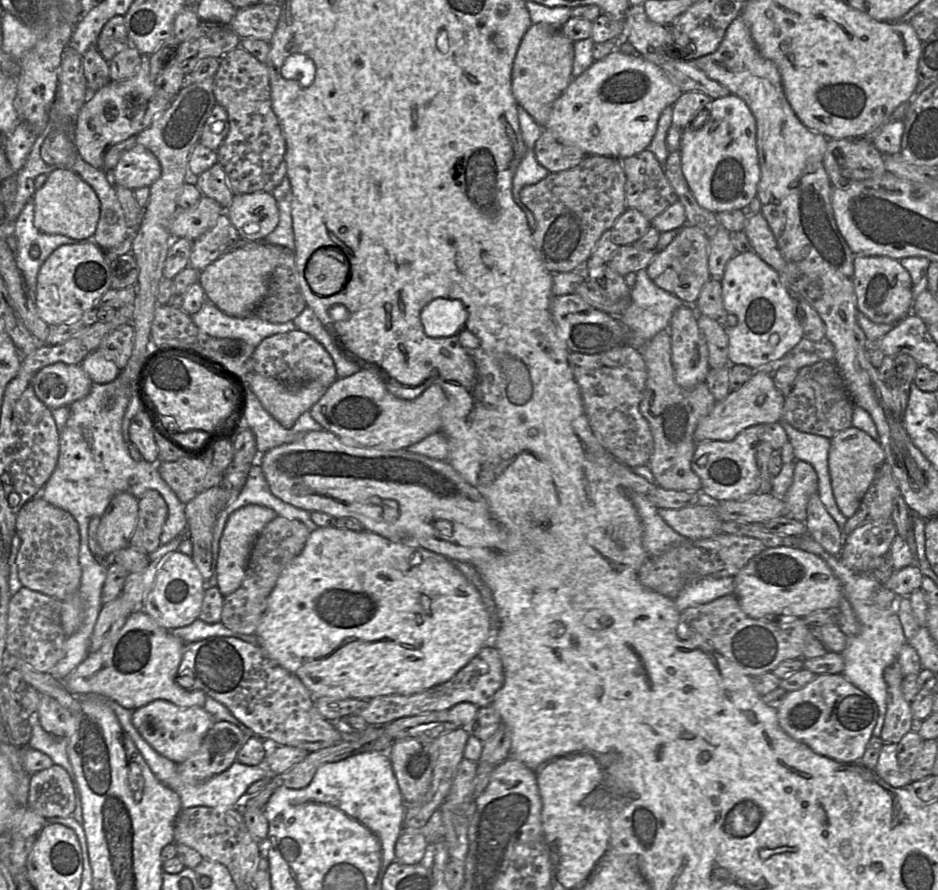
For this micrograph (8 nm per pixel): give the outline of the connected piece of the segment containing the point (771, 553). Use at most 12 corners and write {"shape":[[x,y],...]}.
{"shape":[[765,548],[734,576],[752,618],[833,609],[842,585],[818,555]]}

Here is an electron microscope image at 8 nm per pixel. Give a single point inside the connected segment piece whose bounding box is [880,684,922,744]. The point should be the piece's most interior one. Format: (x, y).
(899, 720)

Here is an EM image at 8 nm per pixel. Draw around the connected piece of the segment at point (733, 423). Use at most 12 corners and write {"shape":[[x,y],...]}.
{"shape":[[755,370],[697,425],[695,442],[731,441],[779,422],[785,395]]}

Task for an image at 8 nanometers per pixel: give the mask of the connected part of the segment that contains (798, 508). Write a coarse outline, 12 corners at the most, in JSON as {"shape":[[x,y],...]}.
{"shape":[[795,460],[793,481],[783,496],[787,515],[805,522],[817,492],[813,466]]}

